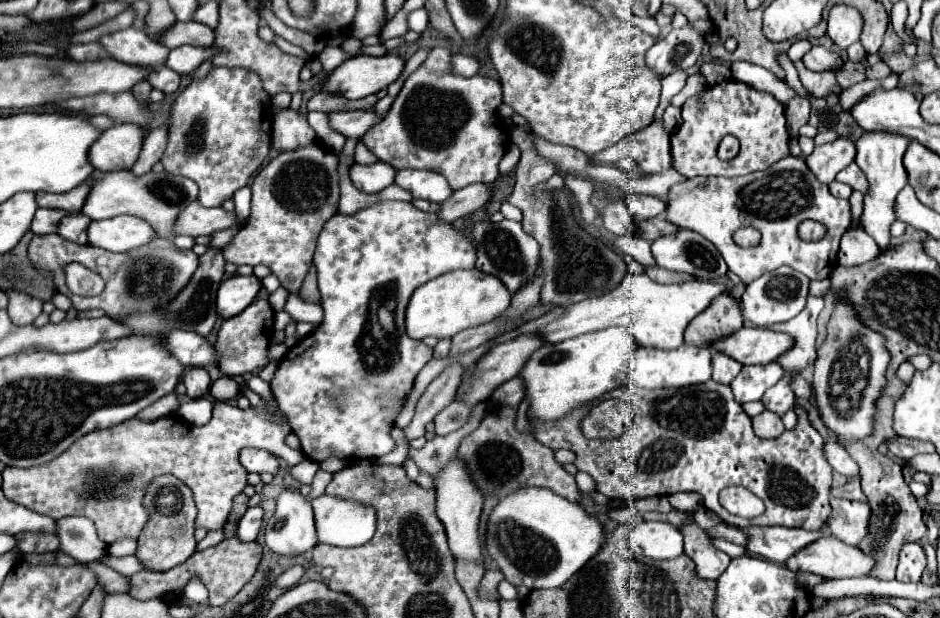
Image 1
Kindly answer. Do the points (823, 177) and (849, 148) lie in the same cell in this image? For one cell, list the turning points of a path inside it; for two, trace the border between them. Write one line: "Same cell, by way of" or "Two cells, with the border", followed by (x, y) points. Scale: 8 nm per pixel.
Same cell, by way of (843, 160)

